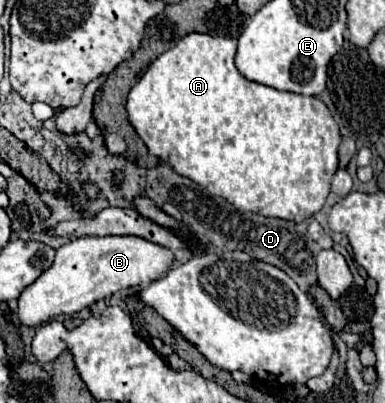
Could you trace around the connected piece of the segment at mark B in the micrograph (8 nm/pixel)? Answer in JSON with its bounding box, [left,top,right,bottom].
[16,235,176,325]

